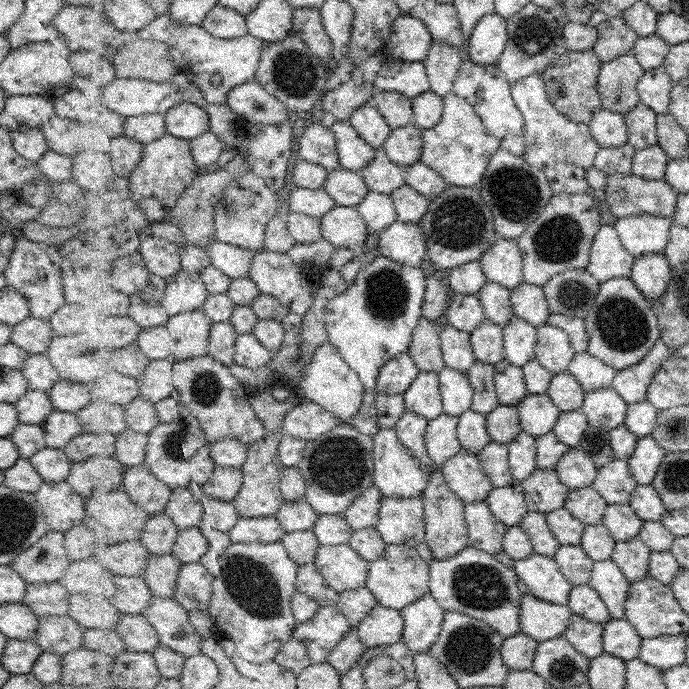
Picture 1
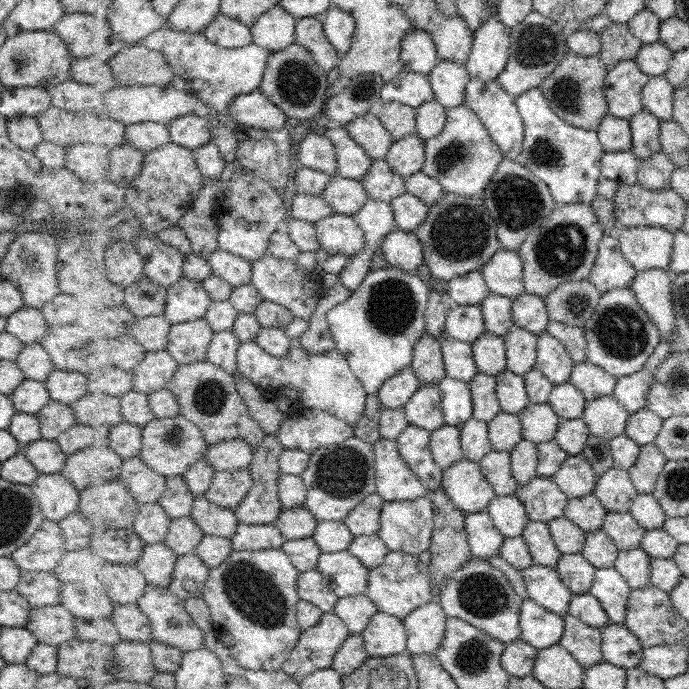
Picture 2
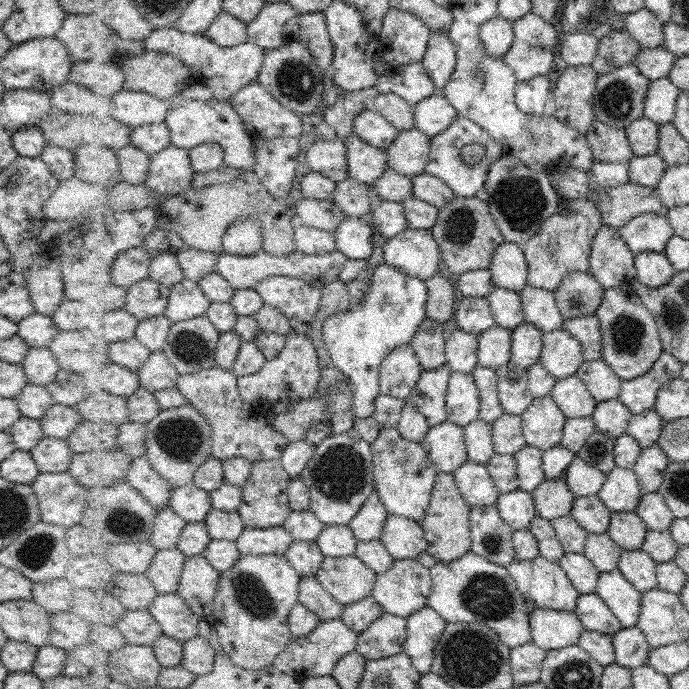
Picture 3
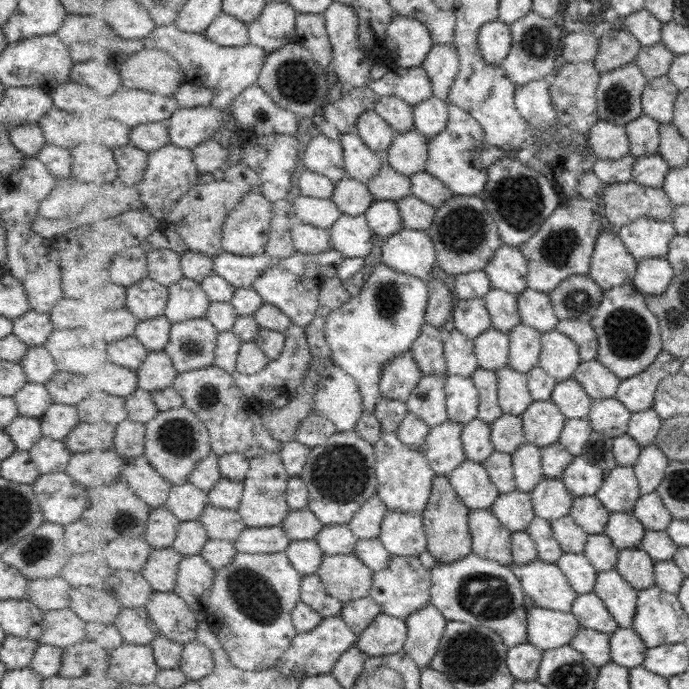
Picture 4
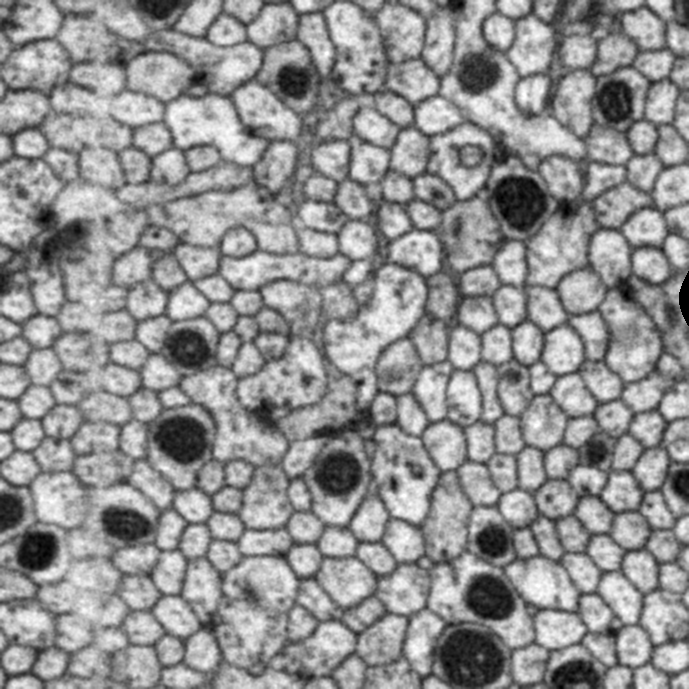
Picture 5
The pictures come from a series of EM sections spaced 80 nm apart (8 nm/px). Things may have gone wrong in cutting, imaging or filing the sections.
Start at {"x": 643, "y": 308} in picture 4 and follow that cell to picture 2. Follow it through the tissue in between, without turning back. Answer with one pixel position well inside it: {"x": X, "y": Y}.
{"x": 622, "y": 337}

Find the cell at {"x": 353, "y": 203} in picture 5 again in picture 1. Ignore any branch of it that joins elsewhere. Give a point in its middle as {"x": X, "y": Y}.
{"x": 347, "y": 187}

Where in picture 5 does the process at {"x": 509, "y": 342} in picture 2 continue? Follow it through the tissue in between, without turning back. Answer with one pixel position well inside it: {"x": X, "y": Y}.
{"x": 529, "y": 340}

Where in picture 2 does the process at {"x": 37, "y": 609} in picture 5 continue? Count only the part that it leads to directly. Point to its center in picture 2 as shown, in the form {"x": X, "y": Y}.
{"x": 8, "y": 609}

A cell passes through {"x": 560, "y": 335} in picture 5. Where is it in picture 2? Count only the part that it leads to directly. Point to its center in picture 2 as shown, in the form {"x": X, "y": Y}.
{"x": 554, "y": 360}

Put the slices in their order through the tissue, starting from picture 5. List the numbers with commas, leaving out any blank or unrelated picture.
5, 3, 4, 1, 2

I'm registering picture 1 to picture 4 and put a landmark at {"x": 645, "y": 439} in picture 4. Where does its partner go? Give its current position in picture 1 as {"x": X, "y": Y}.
{"x": 642, "y": 431}

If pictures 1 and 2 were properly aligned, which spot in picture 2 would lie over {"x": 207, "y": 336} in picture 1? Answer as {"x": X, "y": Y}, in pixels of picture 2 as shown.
{"x": 210, "y": 344}

